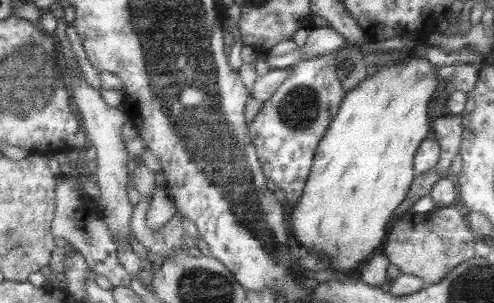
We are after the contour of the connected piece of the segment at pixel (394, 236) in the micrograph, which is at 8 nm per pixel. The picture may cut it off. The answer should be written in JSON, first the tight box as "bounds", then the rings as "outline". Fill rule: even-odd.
{"bounds":[379,205,478,287],"outline":[[[453,205],[433,208],[428,213],[413,213],[408,210],[399,214],[394,224],[390,224],[385,234],[386,242],[382,242],[379,252],[398,268],[399,274],[411,274],[419,278],[424,287],[436,284],[448,274],[448,271],[475,256],[474,243],[478,237],[468,229],[466,220],[466,216]]]}

